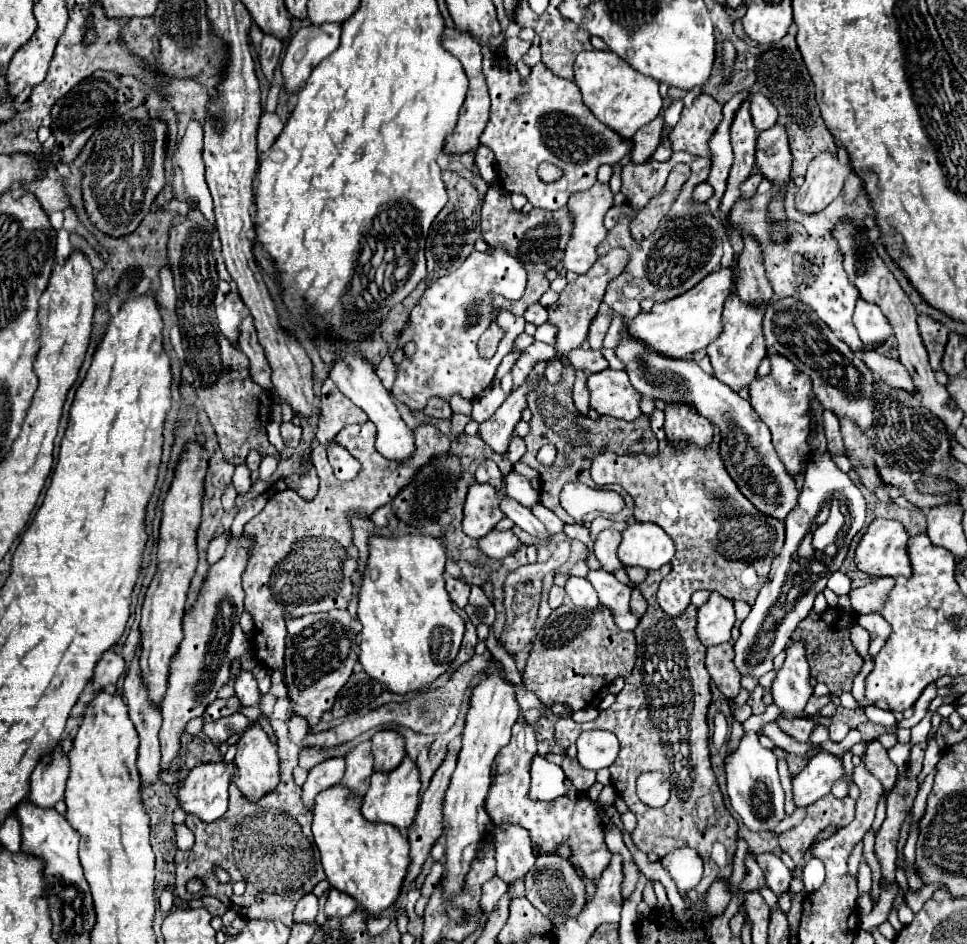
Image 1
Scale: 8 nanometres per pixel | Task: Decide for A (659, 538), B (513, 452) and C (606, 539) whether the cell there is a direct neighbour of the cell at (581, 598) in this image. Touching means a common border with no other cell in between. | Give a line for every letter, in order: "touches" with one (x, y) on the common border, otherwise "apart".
A: apart
B: apart
C: apart

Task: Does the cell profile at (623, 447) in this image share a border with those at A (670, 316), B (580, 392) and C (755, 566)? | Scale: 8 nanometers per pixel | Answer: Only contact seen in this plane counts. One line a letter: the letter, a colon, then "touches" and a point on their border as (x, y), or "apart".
A: apart
B: touches (575, 405)
C: touches (616, 454)

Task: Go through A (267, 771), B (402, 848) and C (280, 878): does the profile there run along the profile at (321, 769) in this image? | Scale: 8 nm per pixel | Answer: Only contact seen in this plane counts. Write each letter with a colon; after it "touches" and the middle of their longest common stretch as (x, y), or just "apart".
A: apart
B: touches (322, 792)
C: touches (303, 801)

